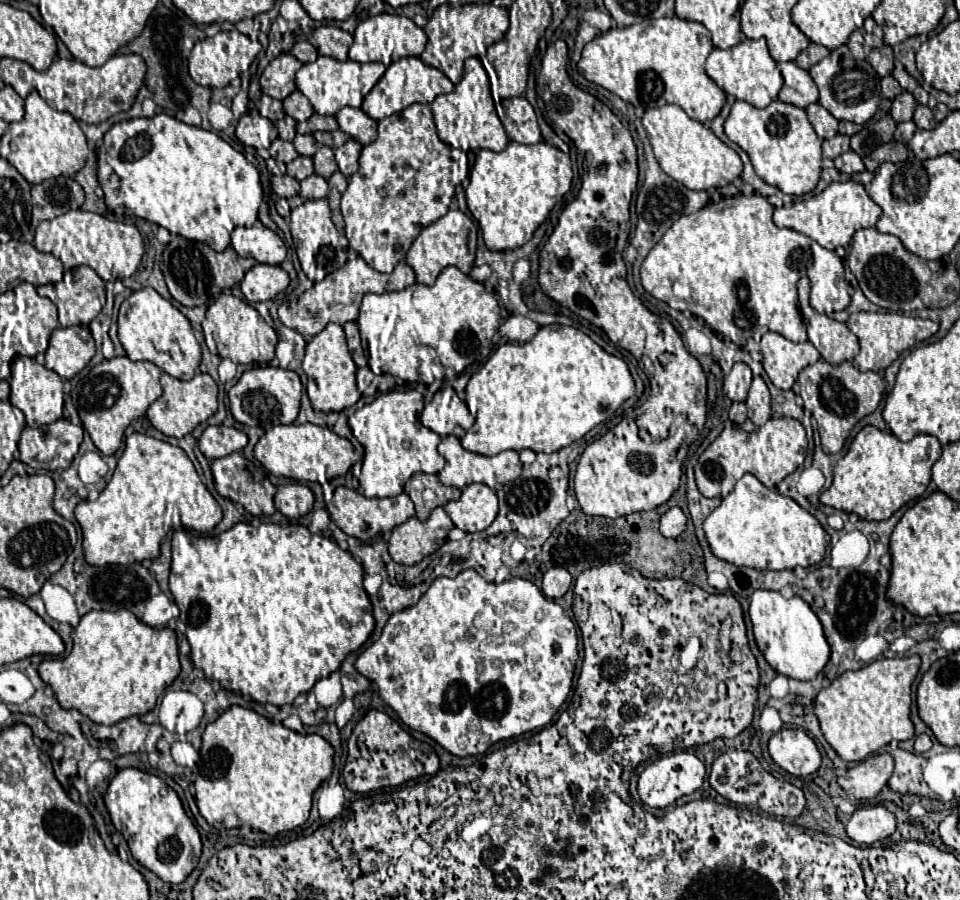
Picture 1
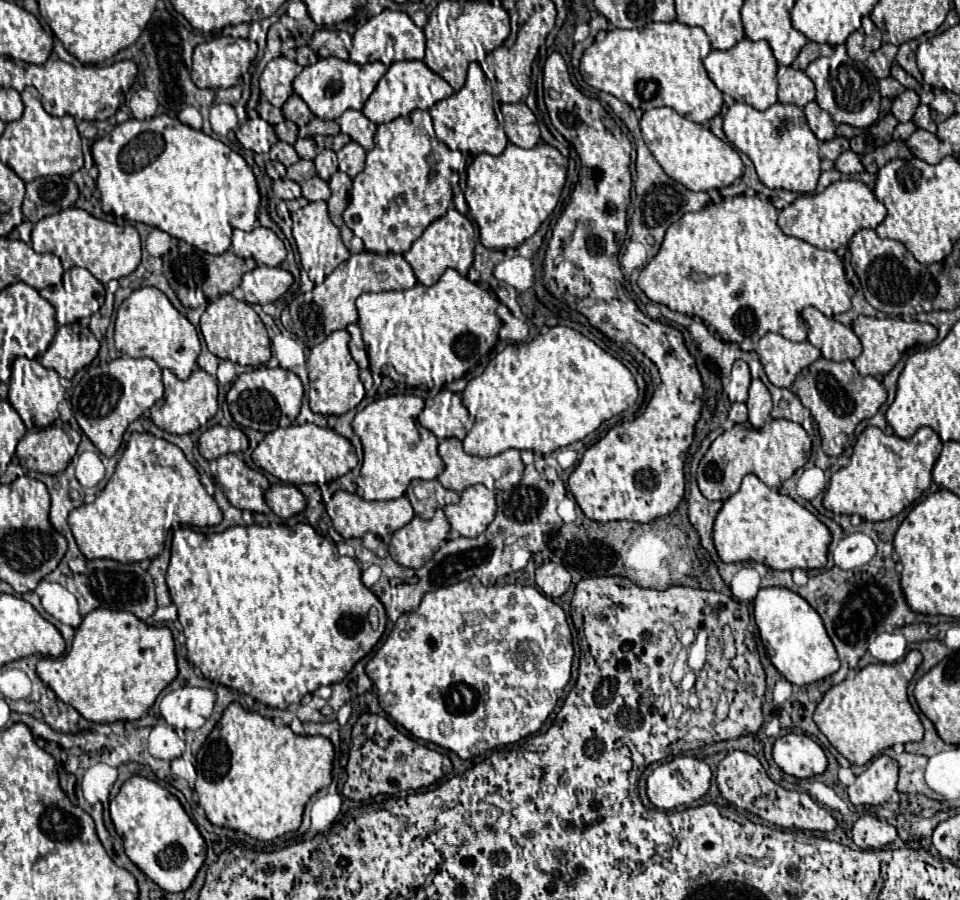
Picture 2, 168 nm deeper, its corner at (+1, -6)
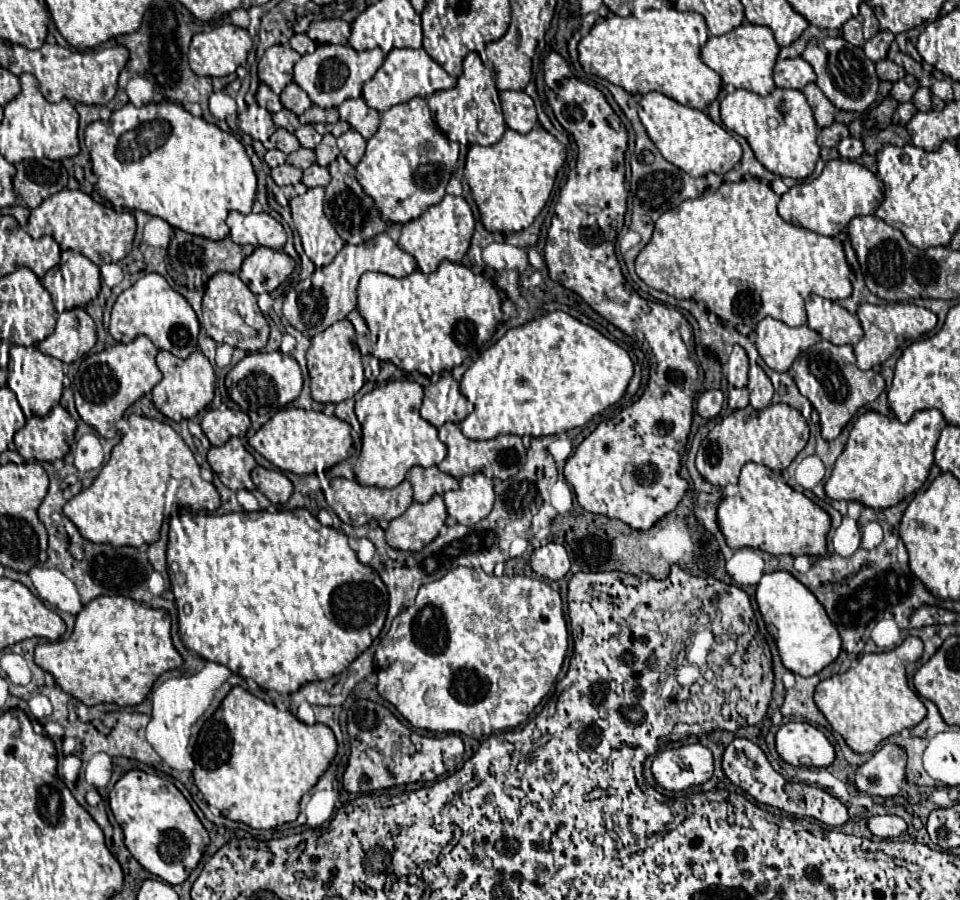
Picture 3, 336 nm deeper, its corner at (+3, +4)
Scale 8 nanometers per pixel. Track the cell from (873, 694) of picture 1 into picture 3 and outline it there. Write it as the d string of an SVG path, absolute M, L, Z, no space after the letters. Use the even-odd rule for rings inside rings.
M907 637L891 651L863 653L851 669L817 685L817 707L855 753L871 753L883 739L901 733L903 729L911 729L923 721L927 709L923 701L909 689L905 673L907 663L919 659L921 655L923 641L919 637Z

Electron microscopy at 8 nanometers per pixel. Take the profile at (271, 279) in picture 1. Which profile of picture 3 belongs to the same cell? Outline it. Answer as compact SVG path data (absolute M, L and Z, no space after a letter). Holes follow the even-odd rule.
M257 247L241 265L239 277L241 281L255 293L271 293L275 291L295 269L295 261L275 249Z

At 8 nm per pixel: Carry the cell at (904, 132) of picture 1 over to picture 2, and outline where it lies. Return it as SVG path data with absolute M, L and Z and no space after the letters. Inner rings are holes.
M913 121L899 123L899 125L895 127L895 131L893 131L893 139L895 139L895 141L907 141L915 129L917 129L917 127L915 127Z

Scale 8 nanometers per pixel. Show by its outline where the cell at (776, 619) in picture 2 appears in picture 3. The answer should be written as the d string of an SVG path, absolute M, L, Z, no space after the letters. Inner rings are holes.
M773 571L765 573L757 585L757 607L769 627L775 627L775 643L783 665L801 677L811 677L823 667L833 663L841 649L841 637L829 621L817 597L791 573Z

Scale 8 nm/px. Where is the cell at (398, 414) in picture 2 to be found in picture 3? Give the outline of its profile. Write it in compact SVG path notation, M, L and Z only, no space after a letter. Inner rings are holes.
M405 379L387 381L355 403L355 413L363 427L363 447L355 463L355 479L361 485L397 487L411 467L431 467L445 459L447 449L437 437L437 429L419 415L421 401L423 387Z

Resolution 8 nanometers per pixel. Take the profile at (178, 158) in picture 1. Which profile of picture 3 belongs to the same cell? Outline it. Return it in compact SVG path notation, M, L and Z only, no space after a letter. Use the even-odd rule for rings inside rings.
M173 101L147 103L147 105L143 105L143 107L135 107L133 103L127 103L125 107L113 111L107 121L95 121L95 123L91 123L91 125L85 129L85 145L89 147L93 173L97 175L97 191L99 191L99 195L101 195L103 199L107 199L107 201L113 203L113 209L116 211L122 211L124 208L128 210L145 211L145 213L149 213L149 215L155 215L155 217L165 219L165 221L167 221L171 227L175 227L175 229L181 229L181 231L191 233L191 235L201 235L201 237L213 239L213 241L225 239L225 237L229 235L229 227L227 227L227 223L225 223L229 211L251 213L251 205L253 205L253 201L255 201L257 177L255 177L251 159L249 159L249 155L245 153L245 147L243 147L231 133L221 131L217 125L207 123L203 117L191 115L189 111L185 111L181 105L177 105L177 103L173 103Z

